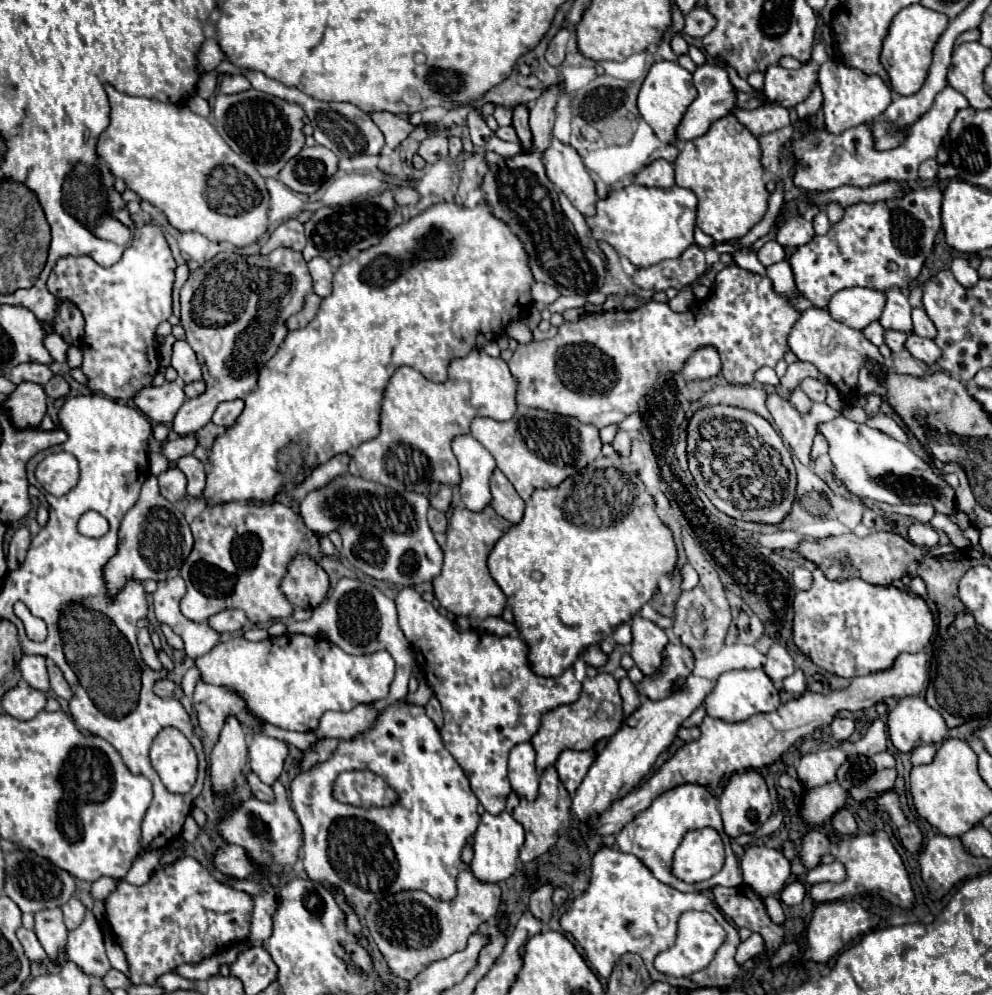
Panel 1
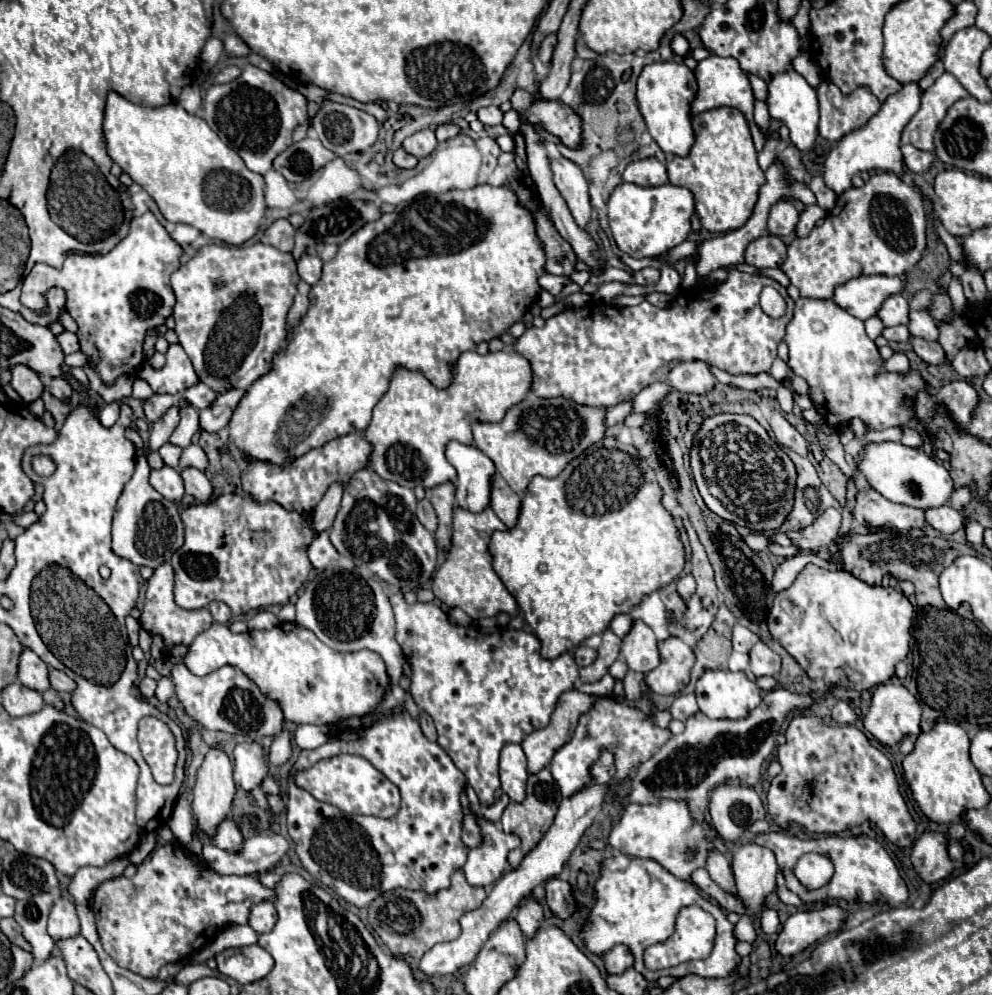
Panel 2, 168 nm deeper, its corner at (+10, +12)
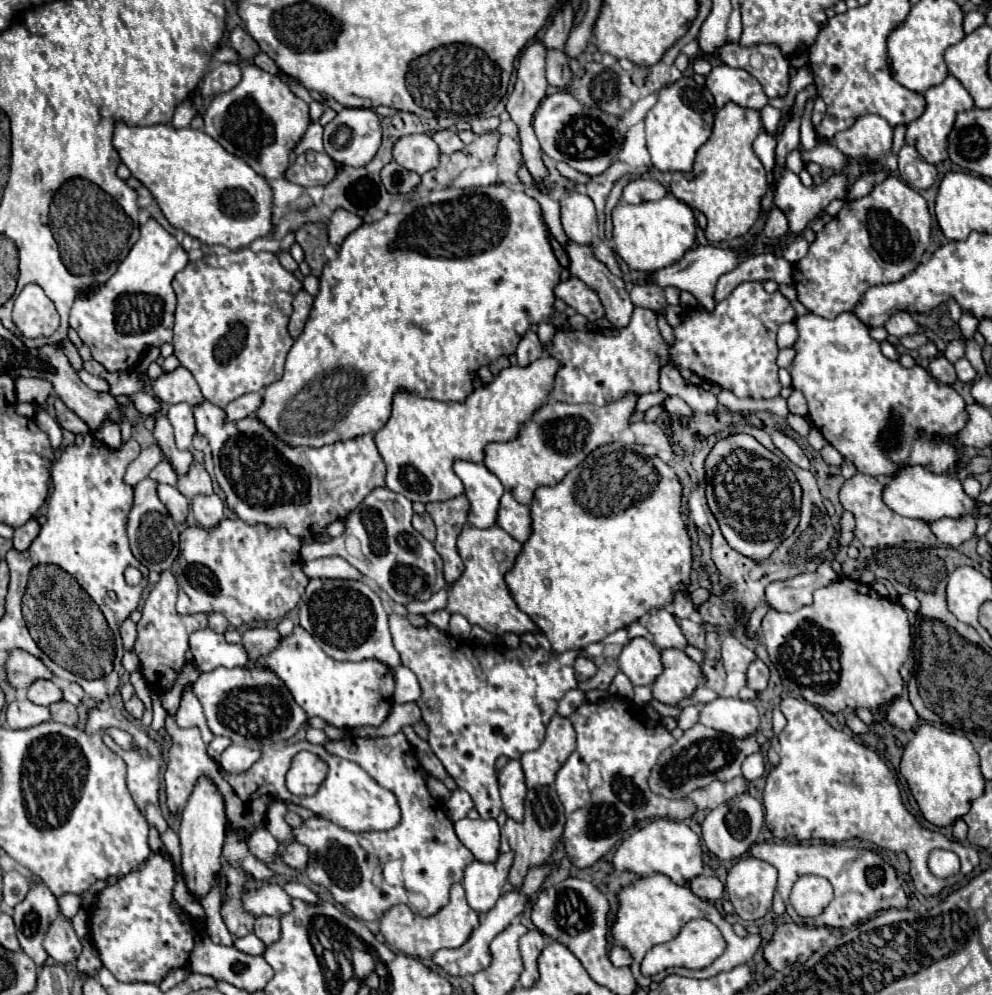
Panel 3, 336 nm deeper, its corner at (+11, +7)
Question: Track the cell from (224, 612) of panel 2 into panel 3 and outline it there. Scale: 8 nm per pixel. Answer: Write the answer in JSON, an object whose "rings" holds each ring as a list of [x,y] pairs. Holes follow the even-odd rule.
{"rings":[[[209,613],[209,629],[217,631],[217,633],[225,633],[227,627],[229,627],[229,623],[227,623],[225,615],[221,615],[221,613]]]}

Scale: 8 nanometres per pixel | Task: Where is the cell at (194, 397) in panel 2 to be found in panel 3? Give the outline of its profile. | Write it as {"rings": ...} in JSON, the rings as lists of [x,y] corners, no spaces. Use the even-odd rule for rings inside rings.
{"rings":[[[207,399],[193,407],[193,413],[197,431],[209,439],[215,467],[221,469],[221,473],[215,473],[215,477],[227,495],[227,505],[249,525],[265,523],[269,527],[285,527],[291,535],[311,539],[321,535],[331,521],[345,519],[347,513],[355,509],[371,489],[385,485],[385,463],[375,447],[373,435],[361,435],[321,448],[289,447],[279,441],[263,423],[259,423],[259,431],[253,431],[253,439],[245,433],[241,435],[237,423],[225,423],[223,409]]]}

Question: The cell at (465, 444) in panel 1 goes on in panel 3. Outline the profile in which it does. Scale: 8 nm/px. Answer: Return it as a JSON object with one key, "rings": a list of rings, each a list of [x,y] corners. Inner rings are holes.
{"rings":[[[455,461],[455,475],[465,485],[465,495],[469,499],[469,523],[475,527],[491,527],[497,523],[497,507],[503,495],[501,481],[483,465],[471,461]]]}

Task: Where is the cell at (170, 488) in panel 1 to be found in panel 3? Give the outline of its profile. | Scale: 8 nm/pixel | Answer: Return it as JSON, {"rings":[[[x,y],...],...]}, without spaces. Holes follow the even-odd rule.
{"rings":[[[165,483],[157,485],[157,493],[159,493],[161,503],[167,507],[171,517],[175,519],[175,523],[183,523],[187,517],[187,511],[189,511],[189,499],[185,495],[181,495],[181,491],[177,491],[177,487],[165,485]]]}

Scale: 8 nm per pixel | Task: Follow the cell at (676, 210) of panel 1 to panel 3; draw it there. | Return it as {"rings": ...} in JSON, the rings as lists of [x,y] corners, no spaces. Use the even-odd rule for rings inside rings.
{"rings":[[[665,195],[659,201],[645,201],[639,205],[619,203],[613,209],[613,243],[617,255],[635,271],[657,271],[683,257],[695,243],[695,217],[693,209],[673,197]]]}

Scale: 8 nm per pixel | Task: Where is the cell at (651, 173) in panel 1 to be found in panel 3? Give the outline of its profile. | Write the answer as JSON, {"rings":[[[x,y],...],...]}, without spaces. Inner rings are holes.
{"rings":[[[637,177],[633,181],[629,181],[623,189],[623,201],[627,203],[641,203],[641,201],[655,201],[667,195],[667,189],[663,187],[661,181],[657,179],[645,179],[645,177]]]}

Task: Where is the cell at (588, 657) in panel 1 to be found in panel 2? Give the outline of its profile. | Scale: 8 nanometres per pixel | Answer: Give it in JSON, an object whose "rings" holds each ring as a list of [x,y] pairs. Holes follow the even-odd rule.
{"rings":[[[582,644],[582,646],[576,648],[574,658],[576,658],[576,662],[578,662],[580,668],[582,668],[582,666],[590,666],[590,664],[594,662],[594,658],[596,658],[596,650],[592,650],[592,648],[588,648],[588,646]]]}

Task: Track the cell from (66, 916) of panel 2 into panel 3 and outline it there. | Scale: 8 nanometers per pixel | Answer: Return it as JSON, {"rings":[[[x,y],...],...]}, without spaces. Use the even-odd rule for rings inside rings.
{"rings":[[[57,917],[43,941],[45,951],[49,957],[53,957],[57,963],[75,963],[81,955],[81,941],[75,935],[75,929],[67,917]]]}

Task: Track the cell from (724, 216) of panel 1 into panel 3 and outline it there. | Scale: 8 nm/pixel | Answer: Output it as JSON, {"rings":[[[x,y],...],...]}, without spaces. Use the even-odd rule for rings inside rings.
{"rings":[[[727,103],[717,111],[711,137],[697,151],[693,169],[687,173],[673,173],[671,193],[707,217],[705,237],[711,243],[729,241],[749,233],[749,229],[759,219],[761,197],[767,193],[767,173],[751,147],[759,131],[759,111]]]}

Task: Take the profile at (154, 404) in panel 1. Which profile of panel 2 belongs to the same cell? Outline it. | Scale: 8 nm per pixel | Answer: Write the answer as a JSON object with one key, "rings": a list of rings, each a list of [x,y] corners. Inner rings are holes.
{"rings":[[[154,394],[150,400],[144,402],[144,412],[146,412],[146,420],[148,422],[156,422],[160,420],[168,408],[172,408],[176,404],[174,396],[170,394]]]}

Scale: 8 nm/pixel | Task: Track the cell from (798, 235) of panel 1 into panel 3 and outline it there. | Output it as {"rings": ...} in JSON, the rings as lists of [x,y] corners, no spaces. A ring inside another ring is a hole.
{"rings":[[[773,209],[767,217],[767,221],[765,221],[765,229],[763,229],[765,237],[781,239],[781,237],[787,235],[787,231],[789,231],[789,221],[787,221],[785,213],[779,211],[779,209]]]}

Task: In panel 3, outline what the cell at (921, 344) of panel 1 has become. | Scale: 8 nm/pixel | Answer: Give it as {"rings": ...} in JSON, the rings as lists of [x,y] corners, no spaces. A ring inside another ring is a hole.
{"rings":[[[939,355],[939,357],[935,357],[935,359],[929,361],[929,373],[931,373],[937,381],[947,383],[947,385],[951,385],[951,383],[957,381],[957,375],[955,375],[955,367],[953,367],[953,363],[947,361],[943,355]]]}

